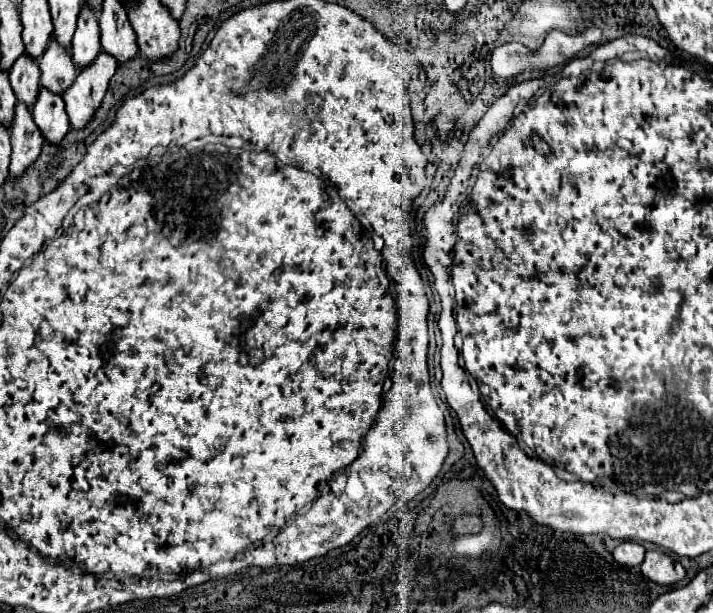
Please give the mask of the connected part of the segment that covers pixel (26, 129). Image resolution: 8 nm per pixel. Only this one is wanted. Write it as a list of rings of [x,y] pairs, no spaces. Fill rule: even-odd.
[[[16,105],[14,123],[10,129],[10,143],[12,143],[12,161],[10,161],[10,177],[20,177],[28,165],[32,165],[40,149],[44,145],[44,139],[40,135],[40,129],[32,121],[32,113],[24,105]]]

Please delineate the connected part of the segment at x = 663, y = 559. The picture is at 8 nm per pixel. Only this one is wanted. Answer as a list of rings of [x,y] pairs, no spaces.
[[[656,549],[646,551],[646,557],[644,557],[640,567],[642,567],[642,575],[644,577],[648,577],[650,581],[660,583],[660,585],[678,583],[686,575],[686,571],[680,565],[680,561],[676,561],[674,557],[666,555],[664,551],[656,551]]]

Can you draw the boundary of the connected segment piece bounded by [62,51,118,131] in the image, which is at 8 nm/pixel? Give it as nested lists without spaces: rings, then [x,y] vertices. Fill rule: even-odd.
[[[102,51],[102,53],[98,53],[94,63],[80,69],[72,87],[64,93],[62,99],[66,103],[70,127],[74,131],[86,129],[86,125],[92,121],[96,109],[104,101],[104,93],[108,91],[108,83],[112,79],[116,67],[118,67],[116,59]]]

